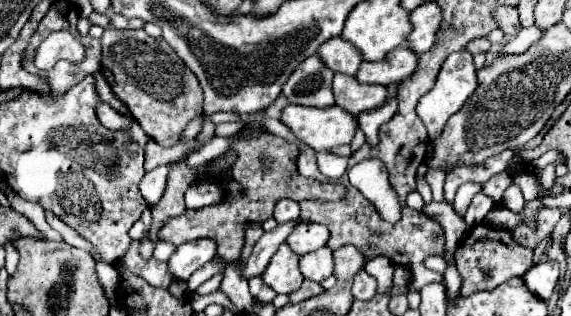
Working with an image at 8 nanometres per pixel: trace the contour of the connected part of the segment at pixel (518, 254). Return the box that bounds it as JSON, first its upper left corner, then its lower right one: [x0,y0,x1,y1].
[454,224,532,296]

